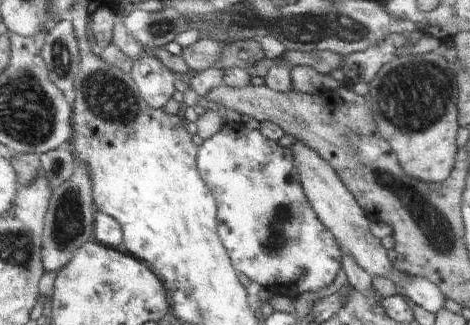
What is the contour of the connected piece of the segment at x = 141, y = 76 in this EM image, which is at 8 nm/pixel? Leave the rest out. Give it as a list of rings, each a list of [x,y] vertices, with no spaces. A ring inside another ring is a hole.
[[[150,53],[134,60],[130,73],[147,104],[152,108],[164,108],[174,93],[176,74]]]

